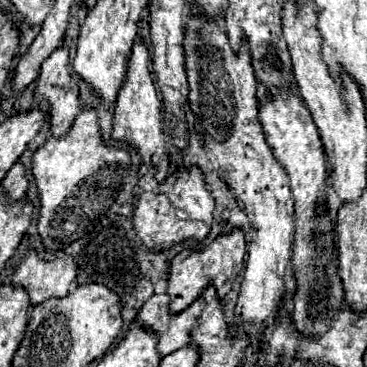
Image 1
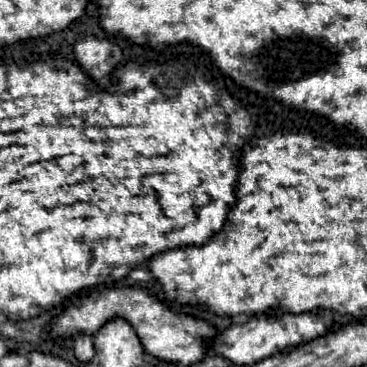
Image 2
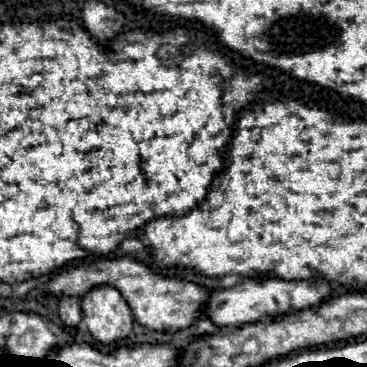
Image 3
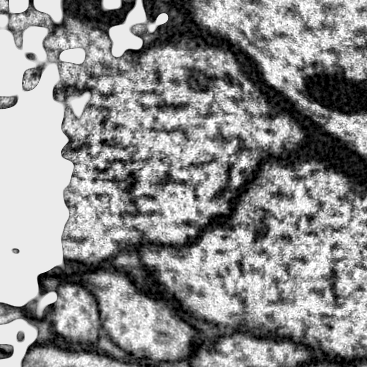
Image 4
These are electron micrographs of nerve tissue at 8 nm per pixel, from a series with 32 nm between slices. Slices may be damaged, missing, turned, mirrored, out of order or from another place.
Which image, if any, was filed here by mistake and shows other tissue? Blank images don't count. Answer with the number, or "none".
1

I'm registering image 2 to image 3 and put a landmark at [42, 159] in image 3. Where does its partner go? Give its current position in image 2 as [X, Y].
[44, 186]

